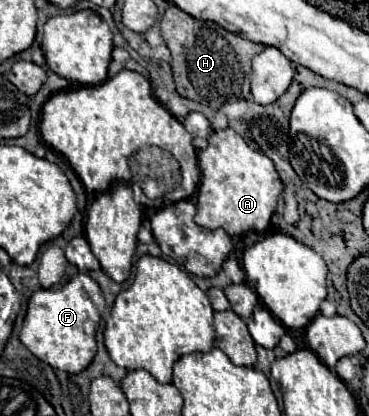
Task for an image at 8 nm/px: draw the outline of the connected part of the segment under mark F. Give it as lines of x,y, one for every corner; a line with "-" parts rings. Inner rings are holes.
74,275
60,289
40,289
28,303
28,313
20,331
20,341
40,361
66,373
84,371
96,355
96,329
105,298
90,275

